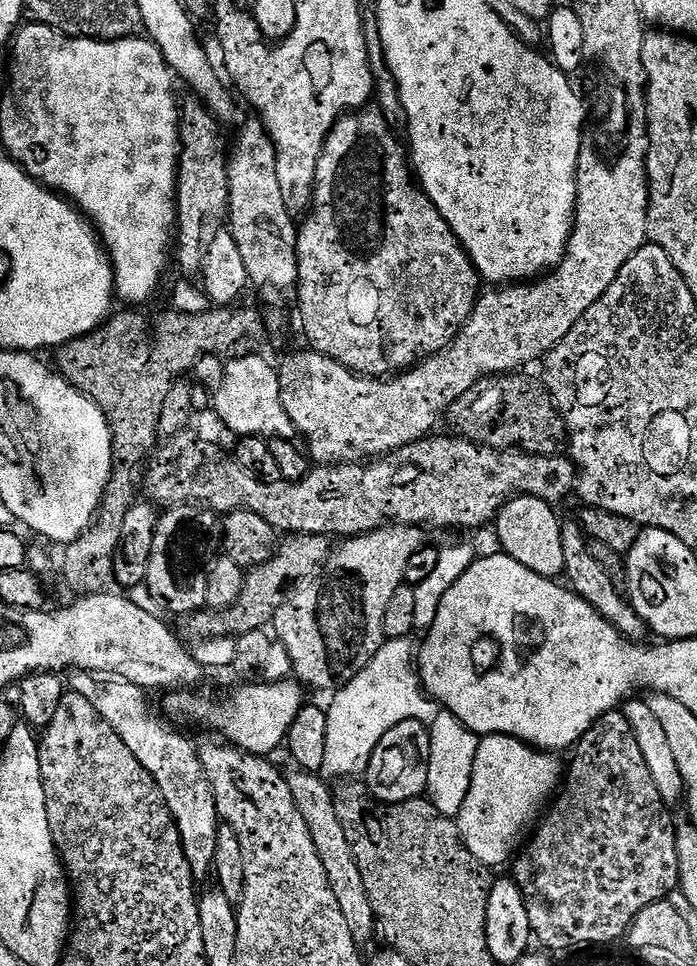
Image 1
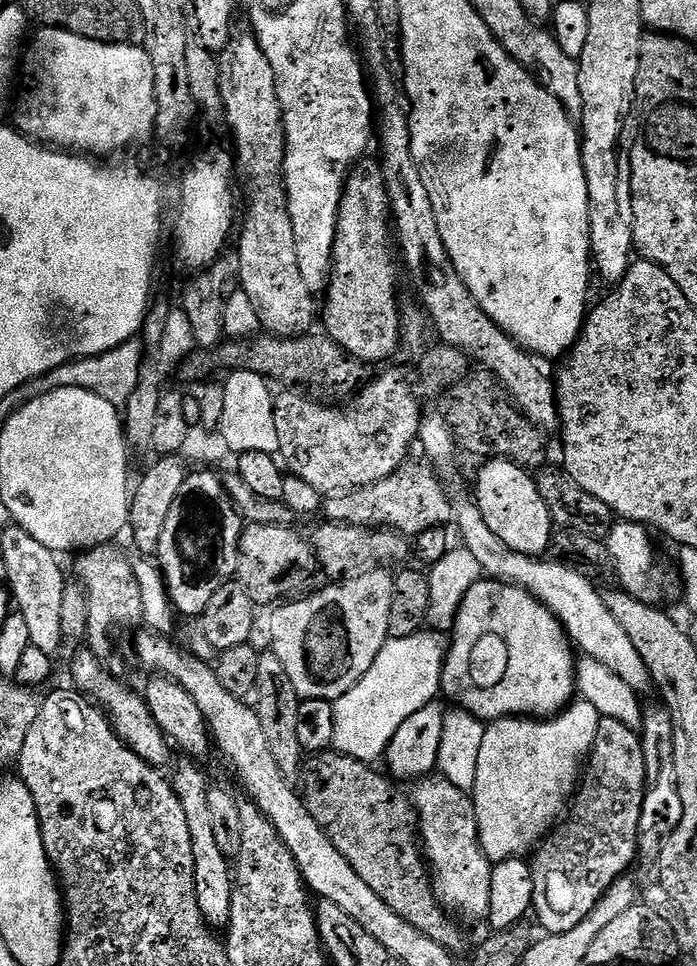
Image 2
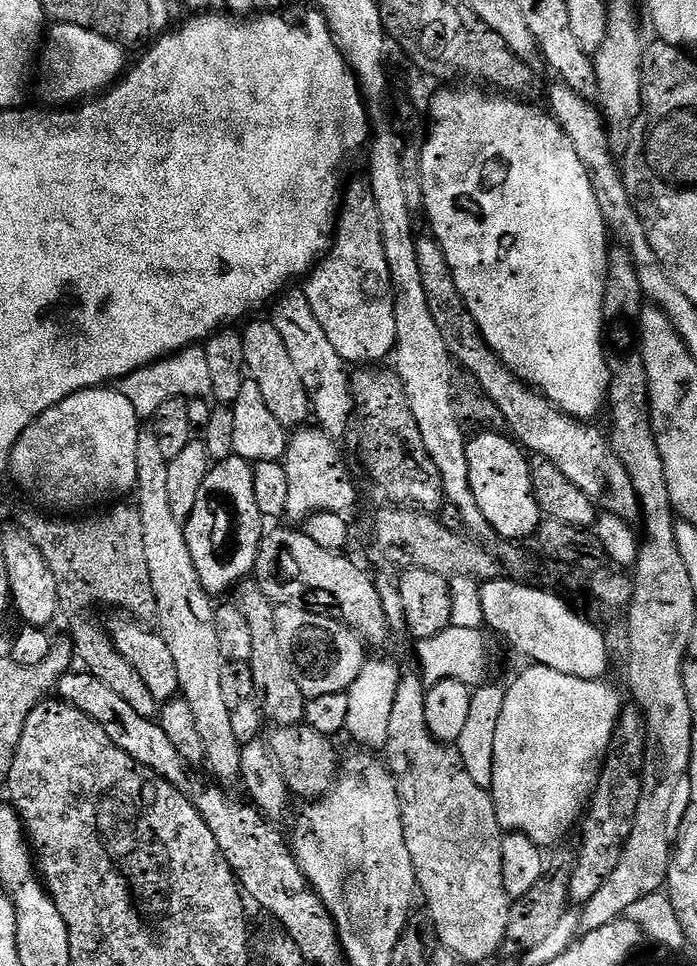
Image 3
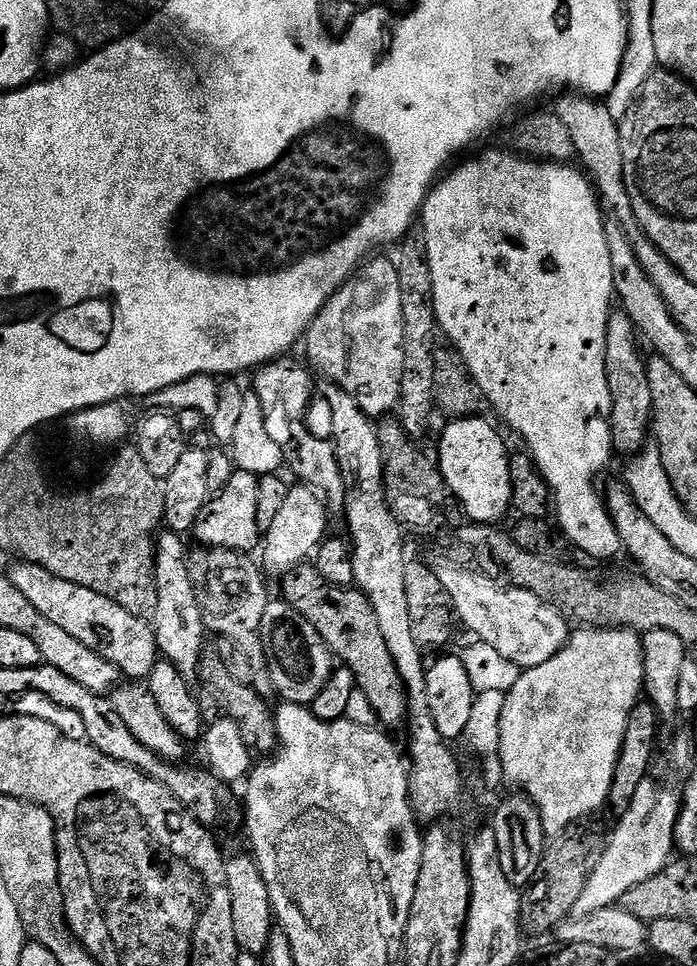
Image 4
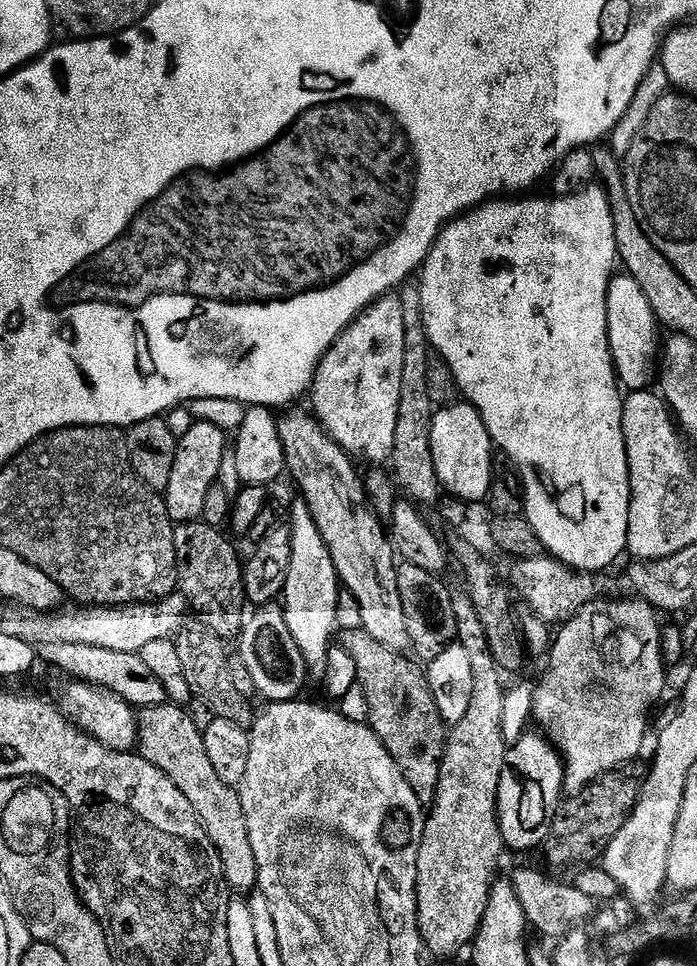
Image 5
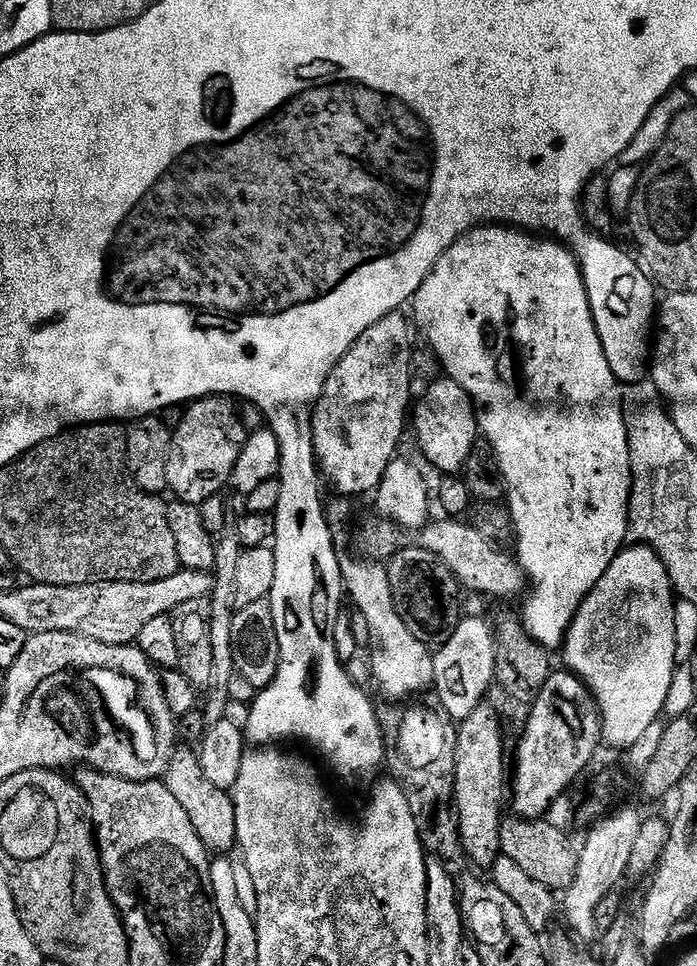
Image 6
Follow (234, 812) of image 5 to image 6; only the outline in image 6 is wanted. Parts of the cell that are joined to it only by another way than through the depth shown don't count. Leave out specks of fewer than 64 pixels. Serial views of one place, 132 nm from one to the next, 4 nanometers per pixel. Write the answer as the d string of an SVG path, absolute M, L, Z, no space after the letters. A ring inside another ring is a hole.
M177 749L165 770L162 783L168 787L170 794L178 798L182 810L190 818L190 826L198 834L205 848L212 854L228 854L231 848L237 847L236 843L236 815L234 802L227 791L220 791L210 784L201 768L199 755L193 751Z

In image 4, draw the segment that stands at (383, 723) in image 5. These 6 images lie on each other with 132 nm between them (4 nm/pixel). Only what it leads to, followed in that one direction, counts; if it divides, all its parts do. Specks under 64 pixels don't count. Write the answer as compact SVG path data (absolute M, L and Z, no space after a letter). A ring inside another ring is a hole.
M297 566L285 575L288 577L284 580L283 603L305 616L318 630L333 657L351 670L357 688L370 698L377 721L381 725L384 723L385 729L396 728L400 723L403 725L408 718L408 696L404 693L398 668L394 666L394 658L390 658L390 650L386 650L374 606L370 606L363 592L355 587L332 584L324 579L319 568L304 567Z

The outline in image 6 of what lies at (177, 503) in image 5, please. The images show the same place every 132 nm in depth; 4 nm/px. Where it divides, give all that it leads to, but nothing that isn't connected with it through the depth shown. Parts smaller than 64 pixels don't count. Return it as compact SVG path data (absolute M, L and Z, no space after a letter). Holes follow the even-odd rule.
M210 396L195 401L187 409L189 412L181 418L180 425L175 425L172 433L172 453L168 456L168 487L171 495L176 495L173 497L177 501L199 506L211 496L221 495L225 491L224 484L226 488L231 481L232 471L238 462L238 454L242 454L246 433L239 411L235 407L232 409L228 404L231 403L222 396Z

